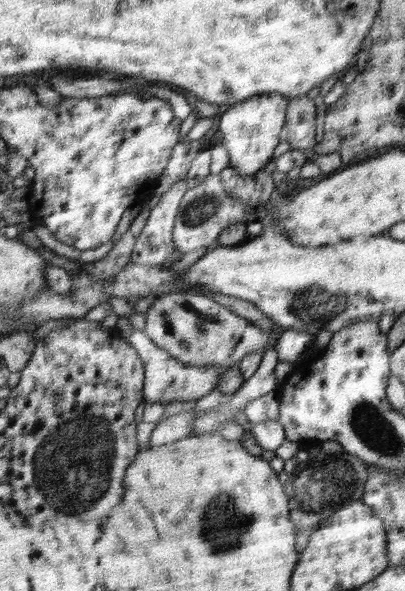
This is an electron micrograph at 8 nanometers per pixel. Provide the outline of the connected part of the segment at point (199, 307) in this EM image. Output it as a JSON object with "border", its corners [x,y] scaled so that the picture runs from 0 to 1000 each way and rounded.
{"border":[[[427,494],[385,503],[358,528],[360,567],[457,619],[588,619],[590,611],[640,591],[672,589],[674,574],[701,557],[647,558],[514,499],[479,494]]]}

